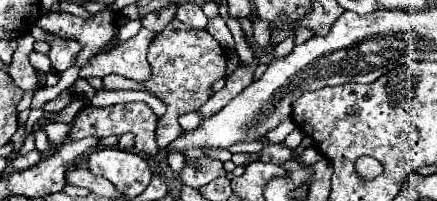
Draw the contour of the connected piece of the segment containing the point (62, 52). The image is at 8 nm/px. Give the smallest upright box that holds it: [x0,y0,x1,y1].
[30,26,82,72]

